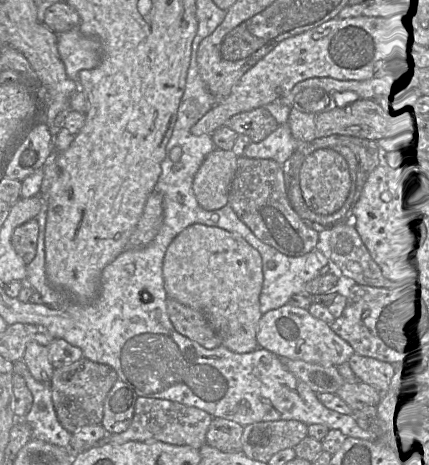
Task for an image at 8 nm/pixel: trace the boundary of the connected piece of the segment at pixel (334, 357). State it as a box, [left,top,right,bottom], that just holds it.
[257,303,355,366]

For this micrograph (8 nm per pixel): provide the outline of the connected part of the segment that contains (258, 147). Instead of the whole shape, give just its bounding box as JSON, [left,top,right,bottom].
[244,124,299,165]

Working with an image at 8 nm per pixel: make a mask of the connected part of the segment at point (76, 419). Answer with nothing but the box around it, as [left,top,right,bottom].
[51,357,118,434]

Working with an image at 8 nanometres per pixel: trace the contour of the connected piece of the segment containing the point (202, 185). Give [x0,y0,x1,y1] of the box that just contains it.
[192,148,238,211]

